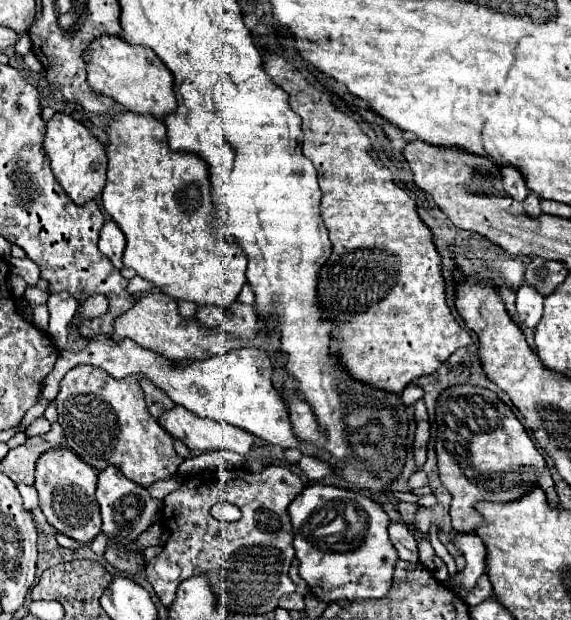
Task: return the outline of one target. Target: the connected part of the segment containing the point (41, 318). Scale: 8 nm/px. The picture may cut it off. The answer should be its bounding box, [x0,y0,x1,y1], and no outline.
[33,305,49,331]

